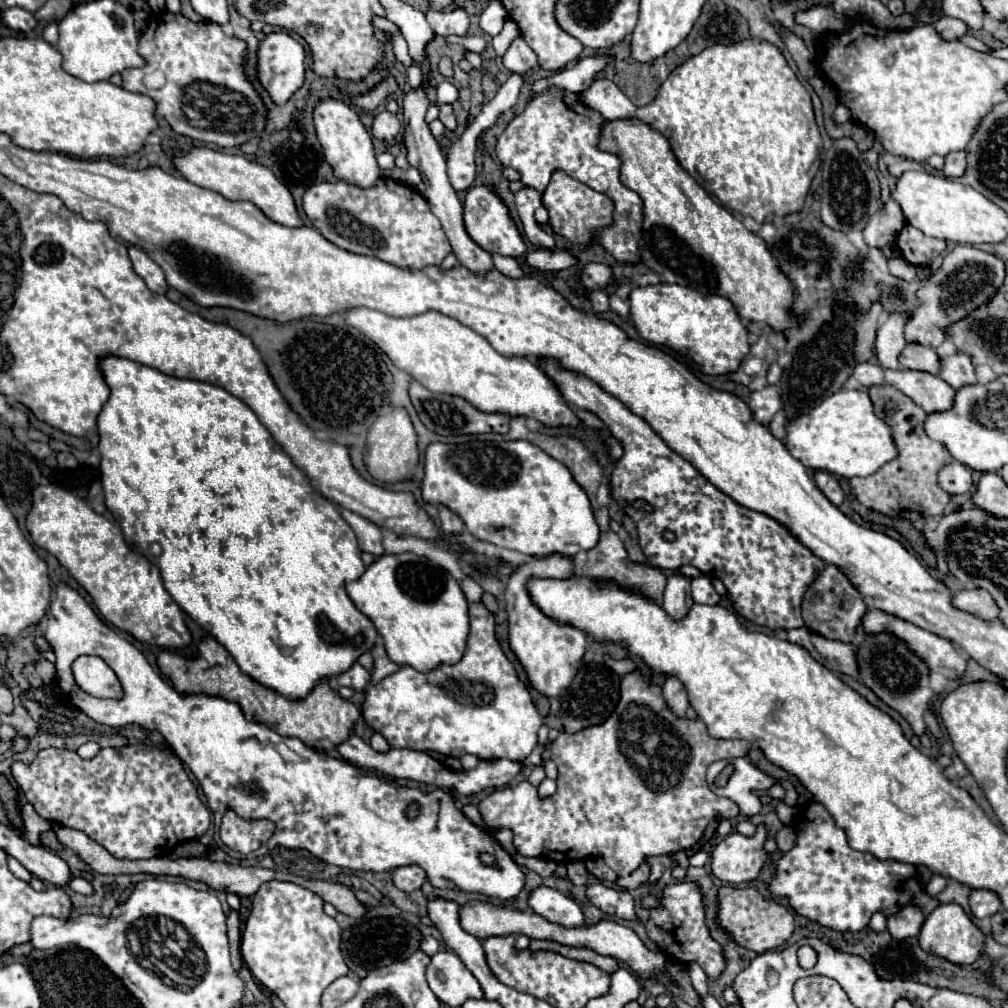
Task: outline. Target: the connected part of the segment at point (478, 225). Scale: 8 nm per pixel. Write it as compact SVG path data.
M480 185L480 187L468 189L466 201L464 201L464 223L466 223L466 231L470 233L470 237L474 237L474 241L478 241L478 245L482 245L482 249L486 249L488 253L520 257L526 251L526 243L522 239L514 219L510 217L506 203L498 197L498 193L494 193L494 189L490 185Z

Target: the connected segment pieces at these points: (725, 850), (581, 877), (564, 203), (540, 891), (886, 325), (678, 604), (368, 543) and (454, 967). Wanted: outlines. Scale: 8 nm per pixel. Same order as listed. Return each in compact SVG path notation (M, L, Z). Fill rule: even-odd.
M764 825L758 827L754 837L738 833L726 835L712 851L712 873L724 883L744 883L756 879L768 859L768 853L762 849L764 841Z
M576 859L576 861L568 863L568 879L570 879L574 885L584 885L584 883L586 883L586 877L588 877L588 871L586 871L584 861Z
M556 171L552 175L552 179L542 195L542 205L546 207L546 211L550 215L548 225L552 227L552 231L572 243L588 243L592 237L592 231L596 227L606 227L612 223L614 203L604 193L590 189L588 185L568 177L562 171Z
M538 887L530 893L528 903L538 915L542 915L544 919L548 919L552 923L558 923L562 927L574 929L574 927L584 927L586 925L580 907L556 889Z
M890 313L880 325L876 335L876 357L882 367L898 369L898 355L906 347L904 341L904 317L900 313Z
M674 573L668 577L668 585L664 589L664 609L670 617L674 619L682 619L690 605L692 605L692 597L690 597L690 579Z
M340 509L340 515L344 517L344 521L352 527L352 531L356 533L356 539L358 539L358 547L364 551L364 553L372 553L374 557L380 557L384 555L384 547L382 547L382 531L366 521L364 517L348 511L348 509Z
M438 951L426 969L426 979L432 993L450 1007L462 1007L468 999L484 997L480 983L454 951Z

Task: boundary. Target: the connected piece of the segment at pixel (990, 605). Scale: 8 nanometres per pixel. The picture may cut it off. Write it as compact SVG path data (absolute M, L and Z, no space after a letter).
M964 589L954 595L952 603L980 619L996 619L1000 611L994 597L986 589Z

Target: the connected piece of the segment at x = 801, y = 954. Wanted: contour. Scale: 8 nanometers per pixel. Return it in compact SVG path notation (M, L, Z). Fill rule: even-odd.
M808 945L800 947L798 949L798 961L800 961L800 965L804 969L812 969L816 965L816 951L812 947L808 947Z

